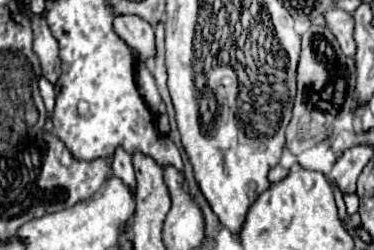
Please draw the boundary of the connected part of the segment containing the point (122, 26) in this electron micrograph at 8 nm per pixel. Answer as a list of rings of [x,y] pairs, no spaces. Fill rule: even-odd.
[[[114,16],[114,32],[118,32],[130,48],[140,52],[144,62],[156,54],[154,30],[140,16]]]

